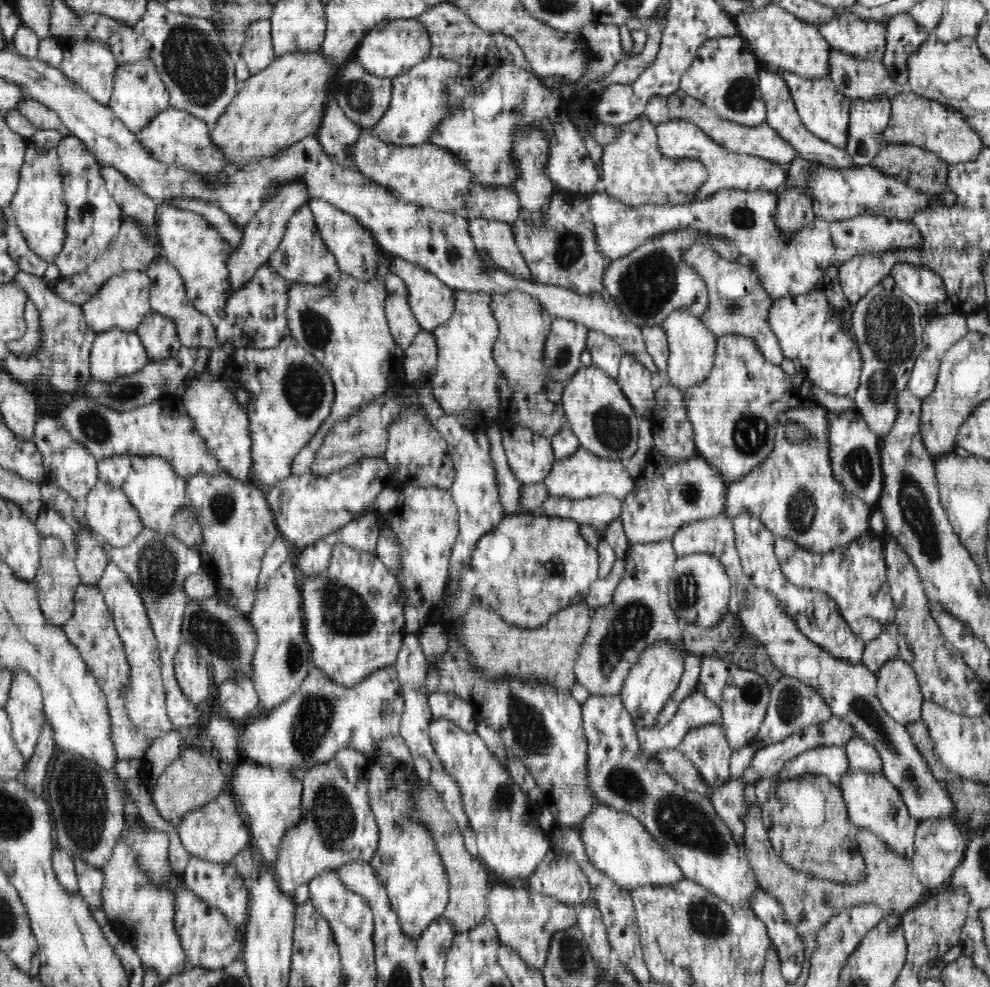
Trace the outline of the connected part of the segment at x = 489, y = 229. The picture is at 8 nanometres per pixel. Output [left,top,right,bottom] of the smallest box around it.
[467,217,532,283]

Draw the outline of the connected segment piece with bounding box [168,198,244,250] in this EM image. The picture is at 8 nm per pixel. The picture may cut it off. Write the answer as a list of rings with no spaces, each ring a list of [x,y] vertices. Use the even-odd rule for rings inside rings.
[[[168,198],[168,204],[201,214],[227,240],[233,250],[240,246],[244,232],[239,230],[231,221],[231,218],[217,206],[202,202],[197,198]],[[174,199],[176,199],[176,202],[173,202]]]

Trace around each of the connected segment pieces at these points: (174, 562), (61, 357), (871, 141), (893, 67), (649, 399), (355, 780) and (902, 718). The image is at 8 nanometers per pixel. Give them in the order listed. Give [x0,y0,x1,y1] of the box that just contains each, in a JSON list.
[[101,527,203,731],[13,269,97,394],[845,96,891,167],[882,12,930,91],[617,354,656,419],[273,747,379,894],[876,657,924,726]]

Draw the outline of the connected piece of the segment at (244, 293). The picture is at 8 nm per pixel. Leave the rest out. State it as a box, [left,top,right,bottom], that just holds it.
[214,262,290,349]

